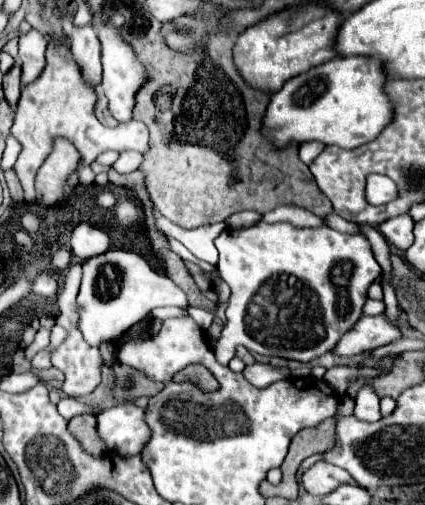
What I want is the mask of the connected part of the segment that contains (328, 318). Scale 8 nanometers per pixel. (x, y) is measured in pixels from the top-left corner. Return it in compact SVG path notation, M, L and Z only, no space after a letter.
M258 222L242 230L226 228L216 238L216 248L220 252L220 262L216 266L218 274L232 290L226 308L226 326L214 350L222 366L228 366L236 346L244 346L262 356L280 356L298 362L306 362L306 352L334 348L362 316L362 306L368 300L368 286L382 274L366 236L342 234L328 226L296 228L290 222Z

